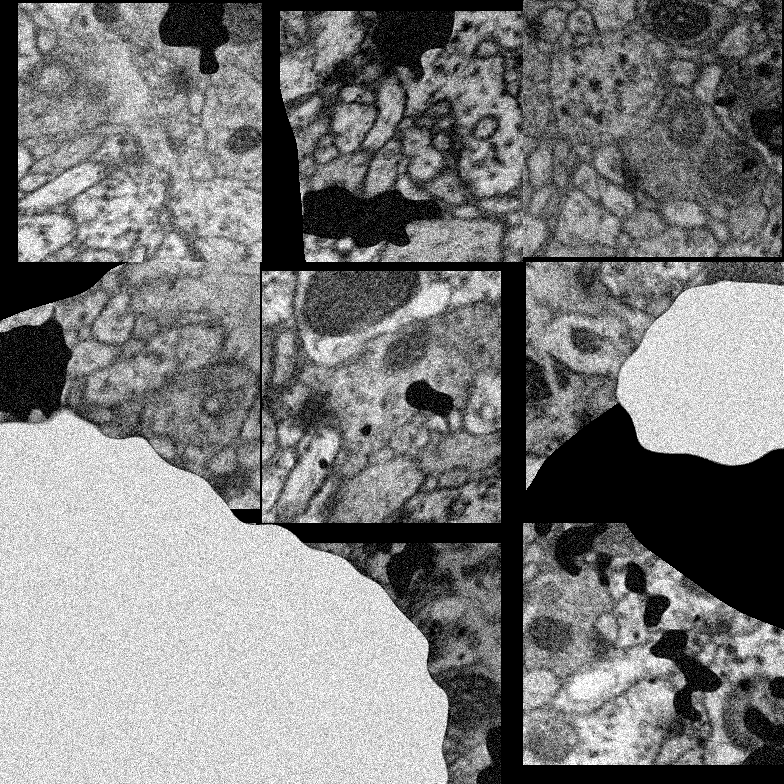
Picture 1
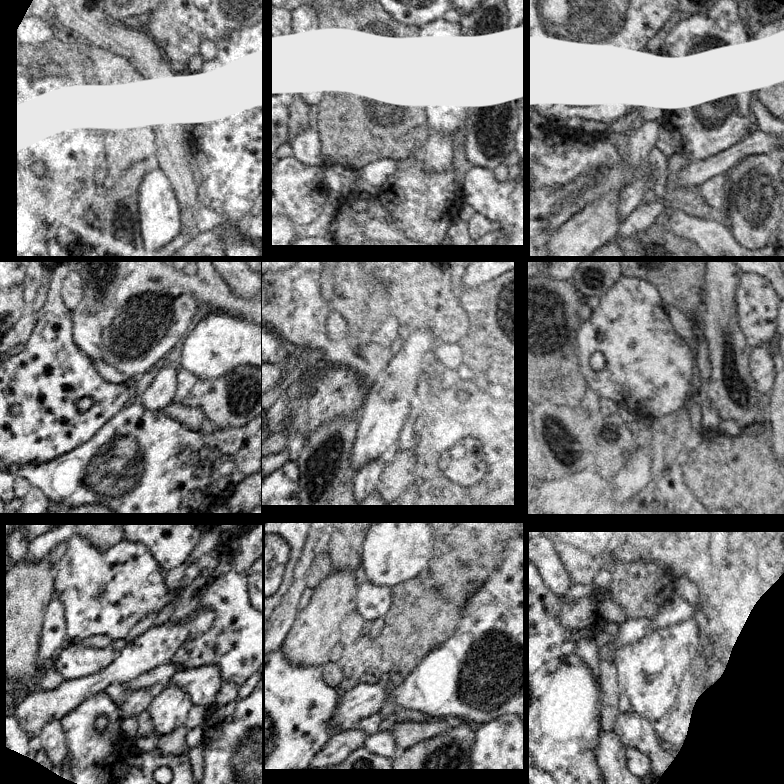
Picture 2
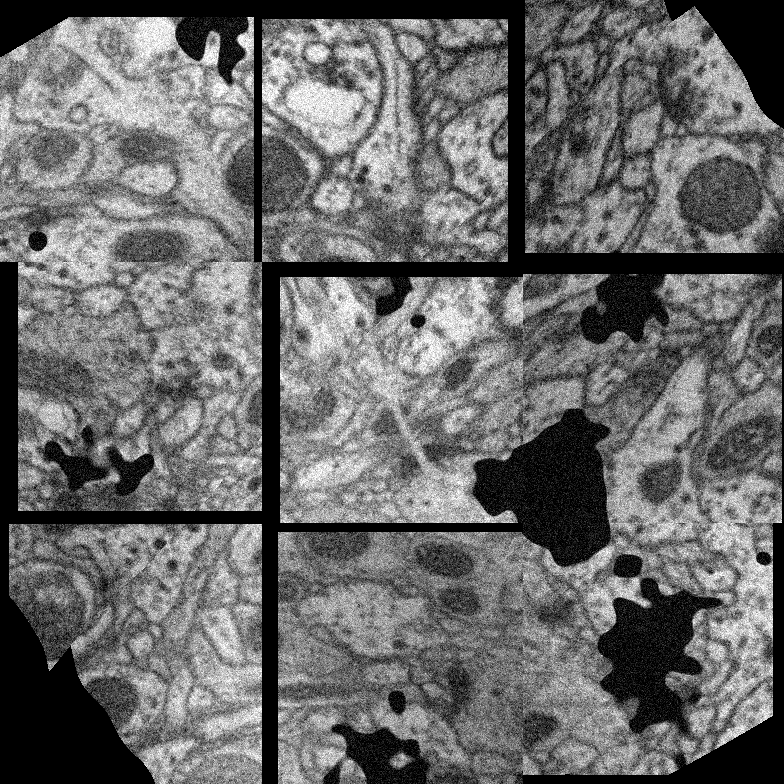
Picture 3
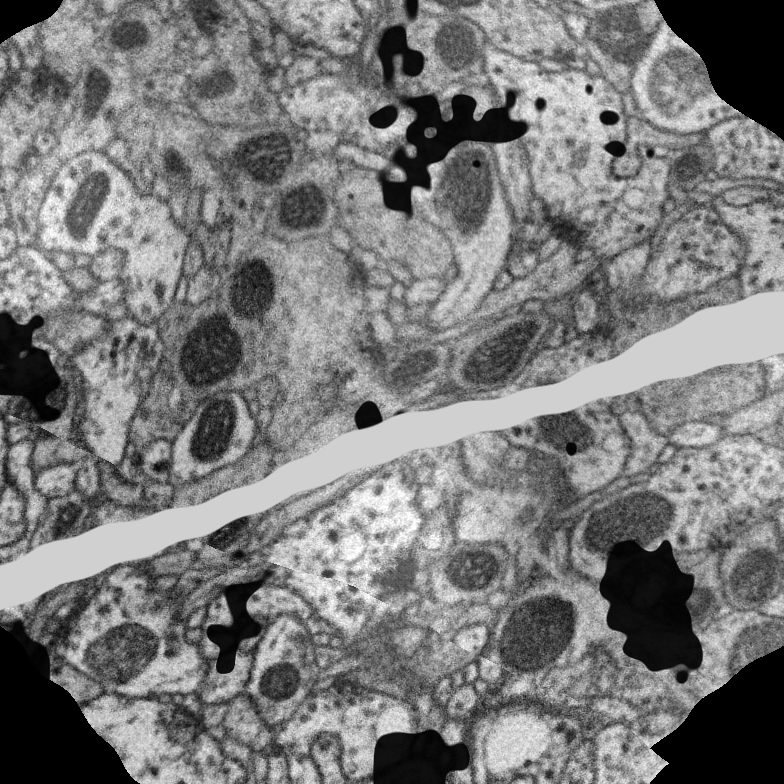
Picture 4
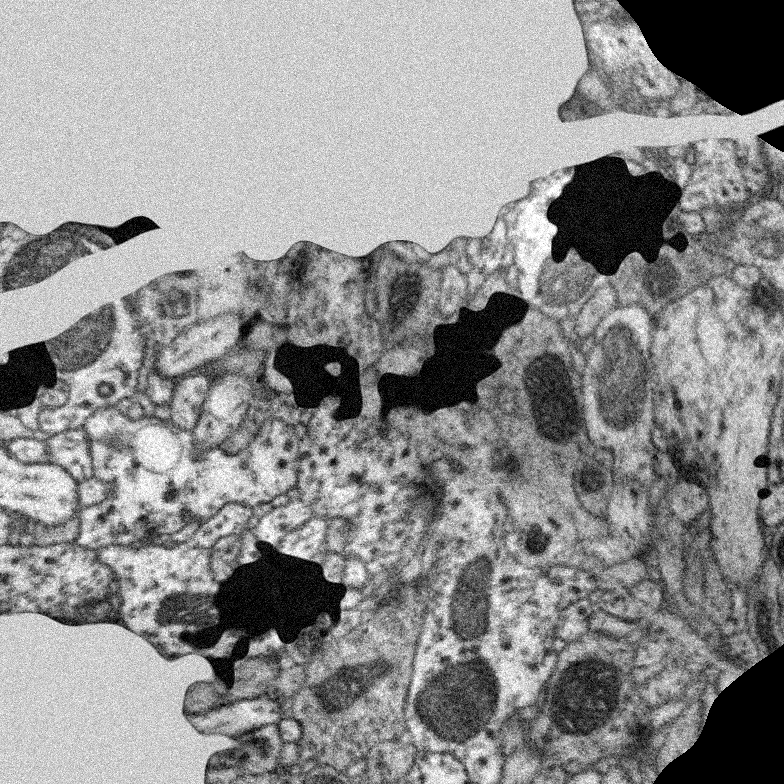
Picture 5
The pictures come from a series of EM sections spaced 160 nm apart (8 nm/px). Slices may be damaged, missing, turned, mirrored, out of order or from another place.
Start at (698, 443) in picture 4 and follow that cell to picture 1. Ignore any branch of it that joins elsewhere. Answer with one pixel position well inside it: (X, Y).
(623, 202)

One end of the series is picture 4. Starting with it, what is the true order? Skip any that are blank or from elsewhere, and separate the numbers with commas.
4, 3, 2, 1, 5

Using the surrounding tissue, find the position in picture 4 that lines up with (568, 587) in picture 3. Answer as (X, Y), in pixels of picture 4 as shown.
(147, 206)

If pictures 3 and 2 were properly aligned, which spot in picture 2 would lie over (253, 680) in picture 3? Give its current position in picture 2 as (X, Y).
(716, 243)

